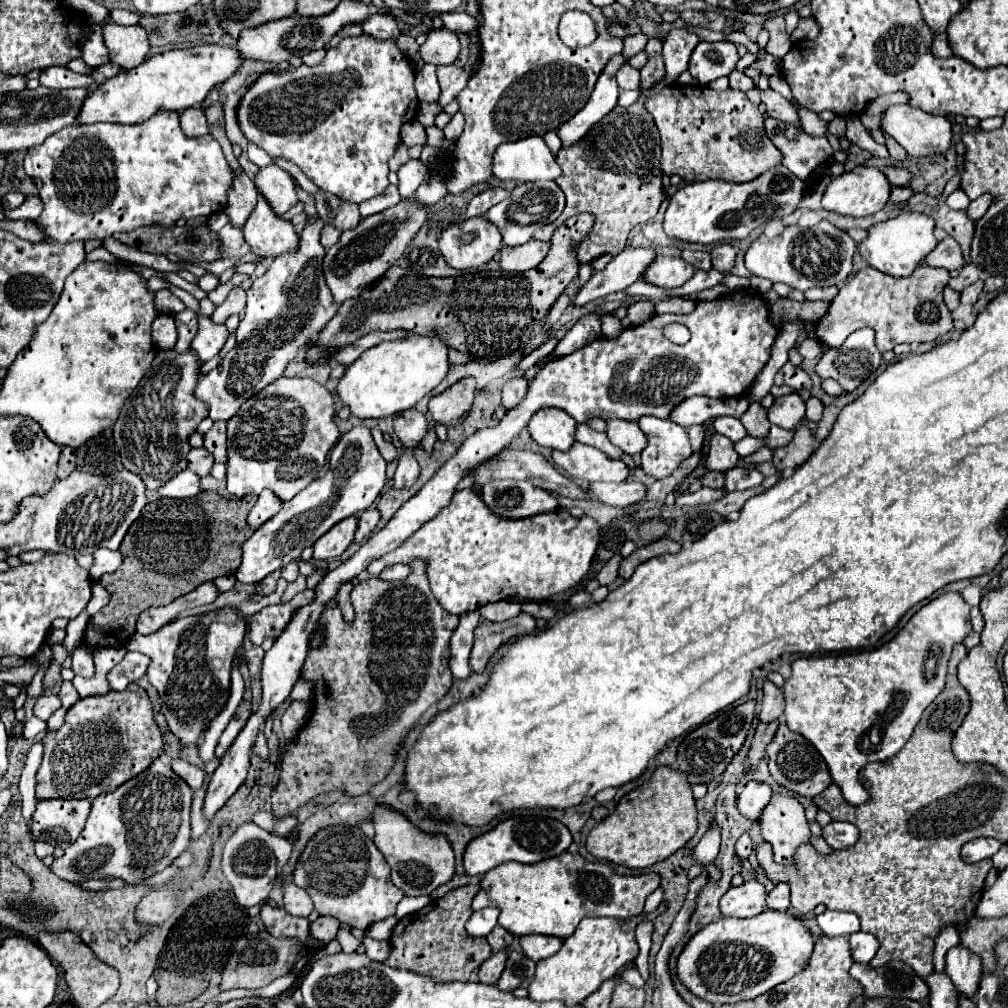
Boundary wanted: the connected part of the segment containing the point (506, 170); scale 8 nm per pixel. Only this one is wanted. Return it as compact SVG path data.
M526 137L514 143L504 143L494 153L494 177L502 181L538 181L558 179L562 167L548 149L542 137Z

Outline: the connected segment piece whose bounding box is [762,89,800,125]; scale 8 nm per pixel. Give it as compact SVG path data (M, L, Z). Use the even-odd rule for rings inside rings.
M772 89L762 91L762 103L766 105L766 115L770 115L774 119L780 119L784 123L790 123L790 125L800 125L800 119L796 115L794 107L780 93L776 93Z

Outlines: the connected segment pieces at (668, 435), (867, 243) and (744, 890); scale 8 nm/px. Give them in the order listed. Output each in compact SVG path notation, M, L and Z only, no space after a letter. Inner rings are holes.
M640 417L640 429L648 439L648 447L642 455L642 469L654 477L664 479L674 473L674 469L692 455L688 443L688 433L674 421L664 421L658 417Z
M902 213L890 221L872 227L868 231L868 237L858 245L858 251L874 269L892 277L910 277L908 273L912 273L938 245L932 231L934 231L934 221L928 215Z
M746 881L738 887L732 887L720 899L720 911L724 917L754 917L764 911L766 891L760 881Z

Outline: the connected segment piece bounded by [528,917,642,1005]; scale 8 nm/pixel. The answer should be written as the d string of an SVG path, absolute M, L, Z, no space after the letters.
M610 917L582 919L576 933L570 935L562 949L544 961L538 961L536 977L528 987L528 999L532 1001L564 1001L564 1005L580 1005L592 995L606 979L614 977L622 967L634 963L638 957L638 943L634 939L634 927L642 917L632 921L618 921Z

